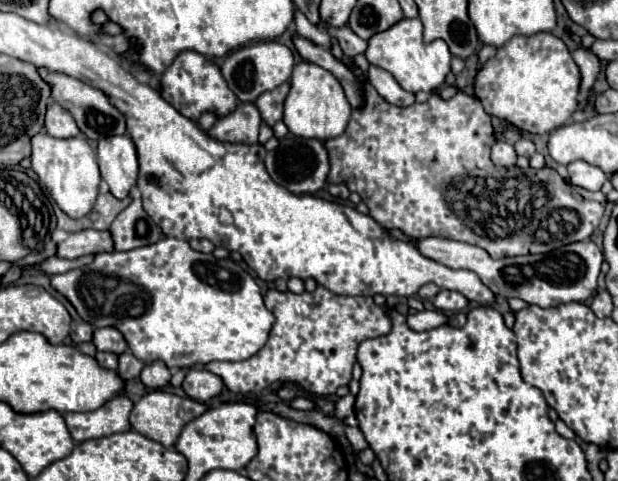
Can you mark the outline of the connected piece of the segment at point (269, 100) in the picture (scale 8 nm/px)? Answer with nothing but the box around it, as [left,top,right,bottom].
[255,82,289,126]

